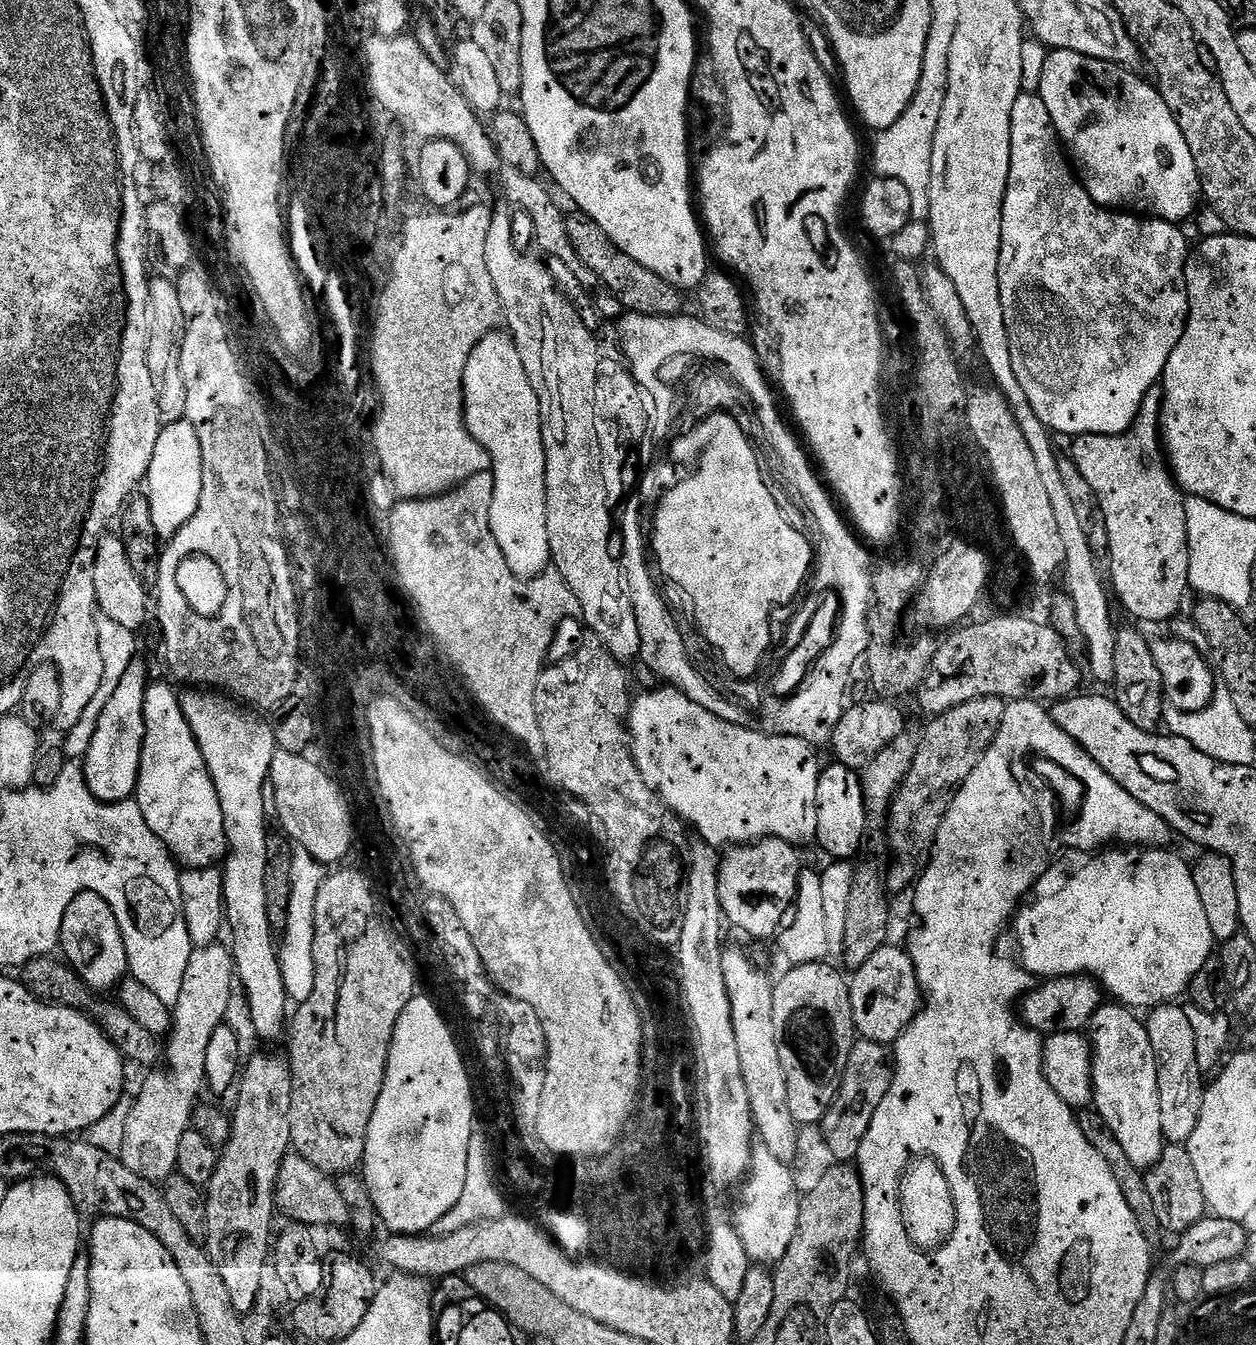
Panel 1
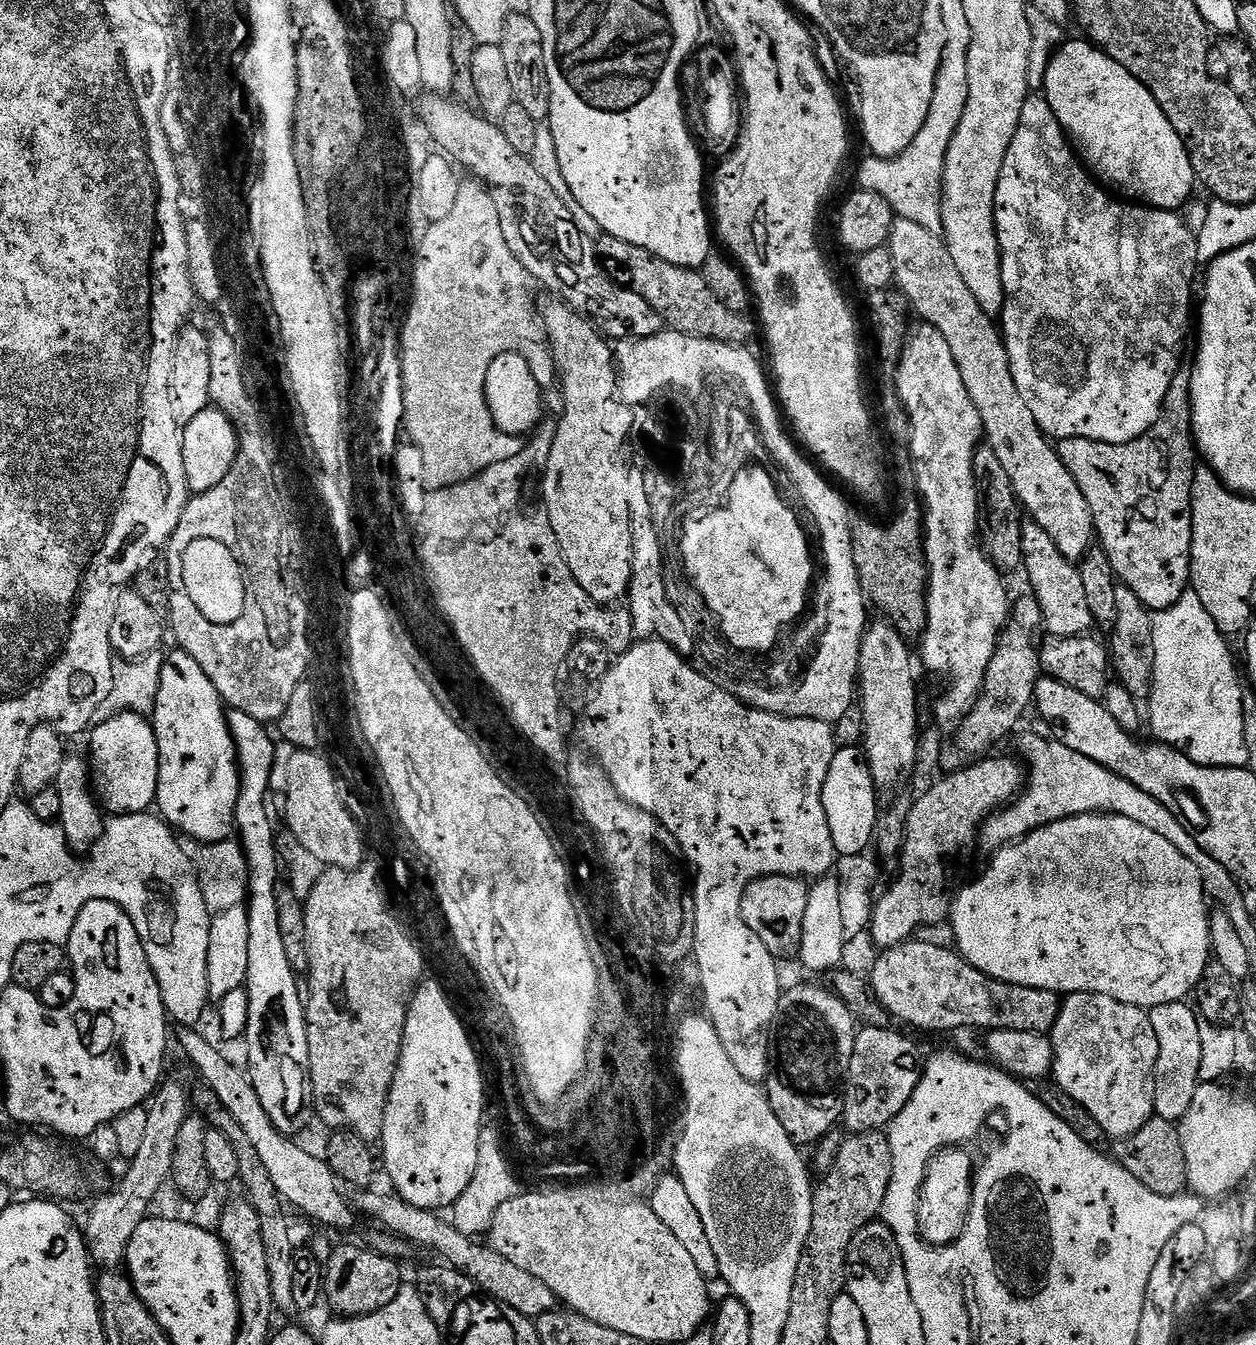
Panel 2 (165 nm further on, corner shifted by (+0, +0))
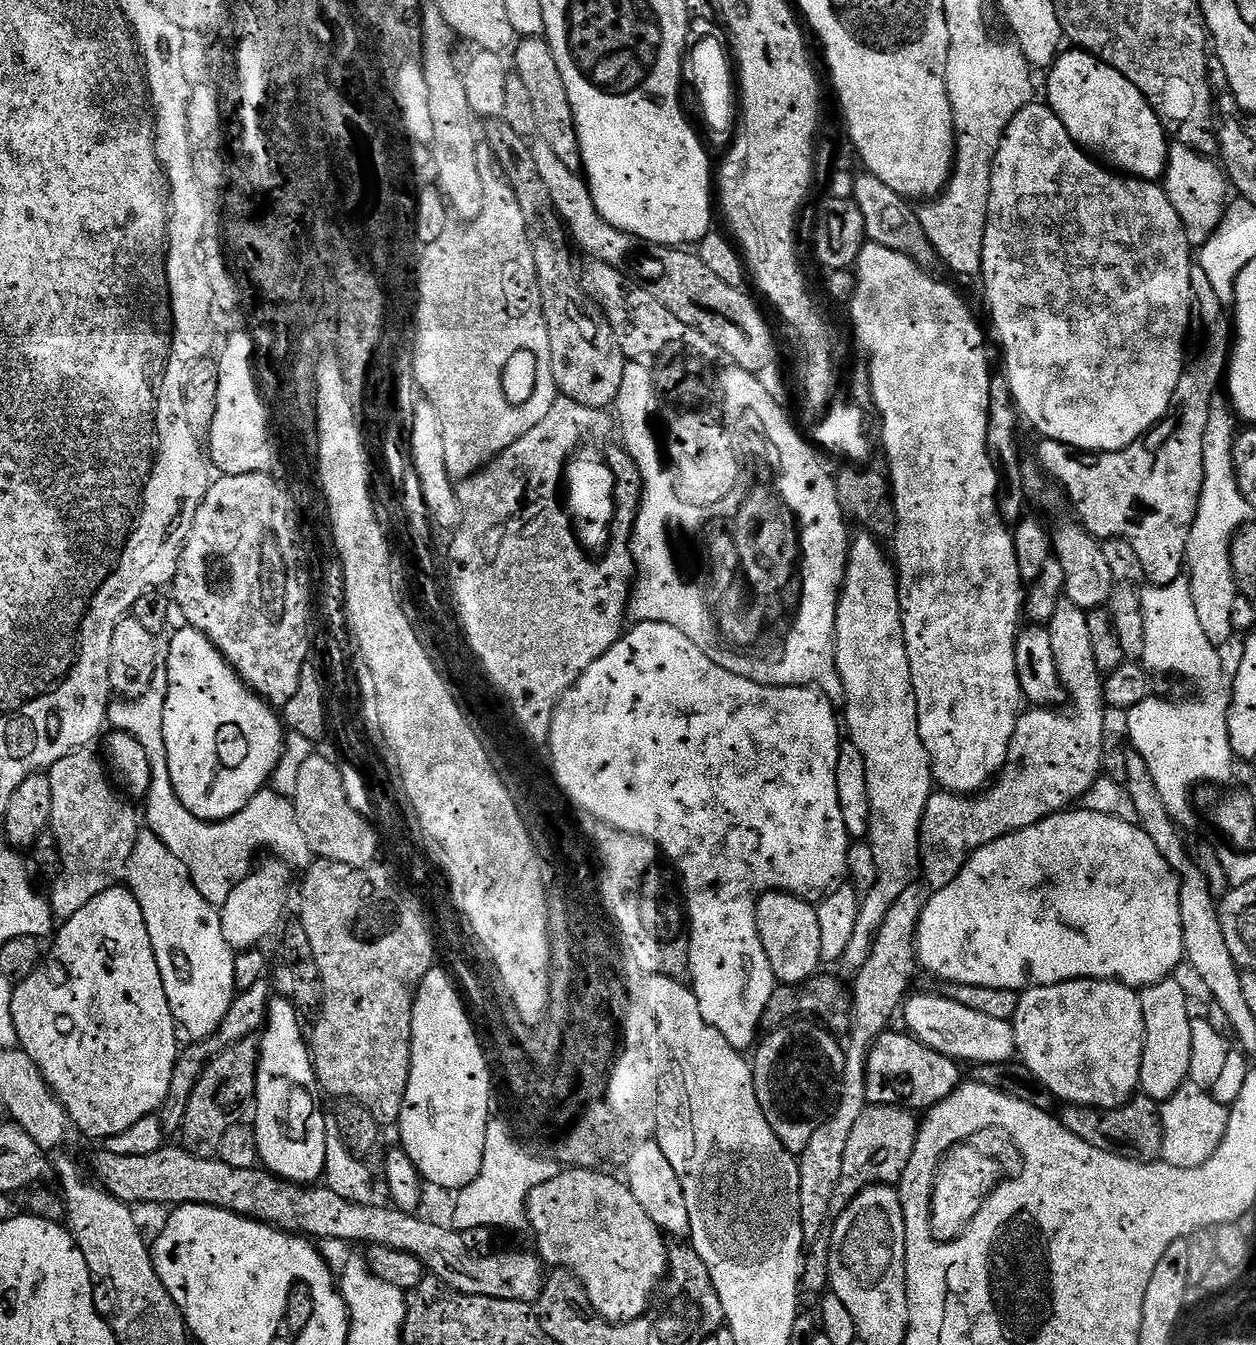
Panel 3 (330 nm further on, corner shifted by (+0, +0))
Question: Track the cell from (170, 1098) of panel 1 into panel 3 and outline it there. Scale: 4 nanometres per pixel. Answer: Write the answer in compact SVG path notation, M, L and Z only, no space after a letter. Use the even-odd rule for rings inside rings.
M268 858L264 865L249 872L234 890L230 890L230 898L219 909L222 922L222 934L226 934L226 942L234 950L255 949L272 931L281 927L284 916L284 903L288 900L288 875L290 869L279 858Z

